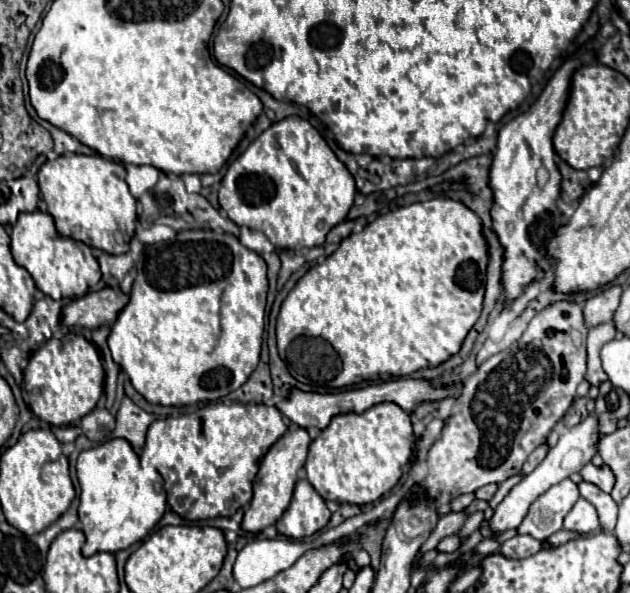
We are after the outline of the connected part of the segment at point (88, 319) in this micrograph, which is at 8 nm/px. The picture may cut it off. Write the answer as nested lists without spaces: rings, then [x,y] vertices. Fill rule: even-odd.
[[[105,287],[95,293],[87,293],[79,299],[73,299],[61,309],[61,323],[67,327],[87,327],[97,329],[101,325],[115,323],[119,311],[125,307],[127,295],[119,295],[117,289]]]

